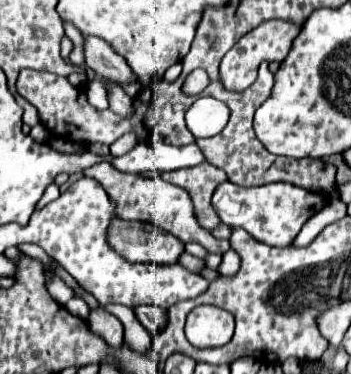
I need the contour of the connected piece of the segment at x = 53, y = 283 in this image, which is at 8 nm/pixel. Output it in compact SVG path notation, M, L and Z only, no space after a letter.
M51 277L49 285L47 285L47 291L59 305L65 305L73 297L73 291L59 277Z

